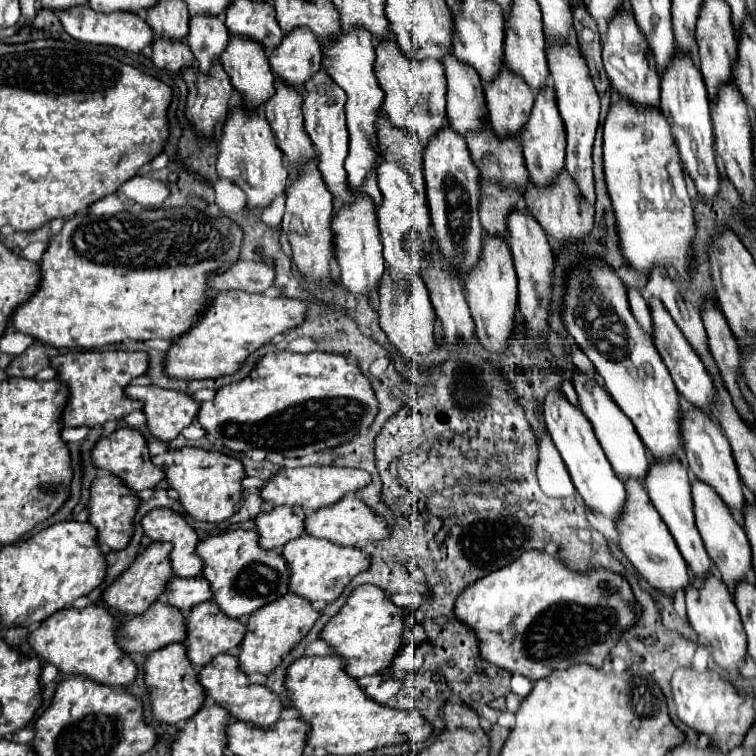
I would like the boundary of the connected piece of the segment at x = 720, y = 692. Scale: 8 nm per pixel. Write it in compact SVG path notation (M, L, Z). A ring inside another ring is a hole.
M679 668L671 678L671 690L677 702L679 720L685 726L693 728L697 734L709 736L713 754L727 754L743 742L743 736L755 718L755 700L737 694L729 682L711 670L697 674L691 668Z

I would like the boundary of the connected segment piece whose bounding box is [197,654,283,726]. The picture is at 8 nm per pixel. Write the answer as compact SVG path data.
M217 654L207 666L197 672L197 680L205 690L205 702L215 702L217 706L223 706L235 720L257 726L271 726L279 720L279 714L283 710L279 696L265 686L251 684L249 678L237 670L237 658L231 654Z

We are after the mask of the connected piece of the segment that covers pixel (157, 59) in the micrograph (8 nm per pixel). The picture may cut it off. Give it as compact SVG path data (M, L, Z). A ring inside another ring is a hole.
M155 38L151 48L153 48L153 64L161 70L169 70L177 74L183 68L195 64L195 58L185 42Z

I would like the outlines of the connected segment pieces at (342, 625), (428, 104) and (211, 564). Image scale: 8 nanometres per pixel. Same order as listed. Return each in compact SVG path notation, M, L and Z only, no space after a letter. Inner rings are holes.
M363 584L353 588L343 608L325 624L319 636L339 658L343 658L343 670L353 678L361 678L367 674L379 674L389 666L391 658L403 644L403 630L405 622L401 608L393 606L381 588Z
M381 42L375 48L375 74L379 86L385 92L383 112L387 114L389 122L399 130L409 130L419 138L419 144L425 148L427 142L445 126L445 100L447 100L447 86L445 86L445 70L441 62L423 60L413 62L409 60L397 46L397 42Z
M227 530L205 538L195 550L203 562L201 576L211 586L213 602L231 618L245 618L289 592L289 570L281 552L259 548L255 536L255 530Z

